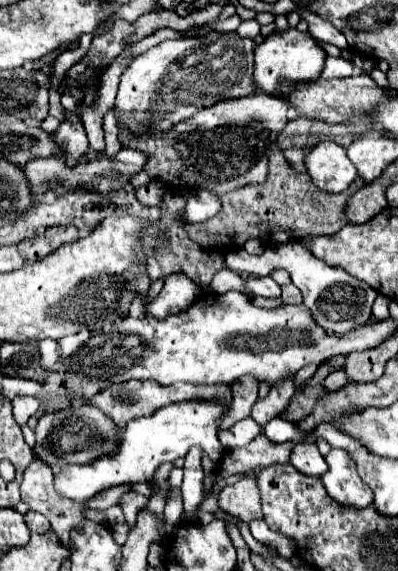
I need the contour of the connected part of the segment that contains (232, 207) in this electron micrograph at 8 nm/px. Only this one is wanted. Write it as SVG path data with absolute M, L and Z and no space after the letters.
M276 148L270 156L268 180L262 186L248 186L220 196L222 210L214 218L198 224L184 222L184 230L202 248L214 248L214 246L242 248L244 242L250 238L258 238L266 246L272 246L272 244L294 242L304 236L318 236L318 234L332 236L346 224L342 210L348 196L358 192L362 186L364 186L364 178L358 176L348 190L340 194L328 194L316 188L316 184L312 184L308 174L296 172L284 160L282 150Z

